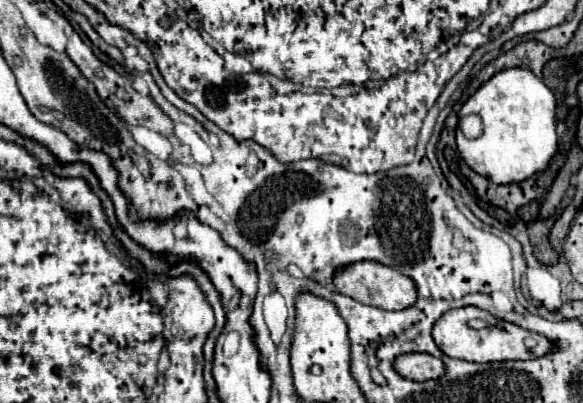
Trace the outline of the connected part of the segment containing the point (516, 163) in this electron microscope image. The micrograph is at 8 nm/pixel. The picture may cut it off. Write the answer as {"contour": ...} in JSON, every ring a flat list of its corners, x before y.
{"contour":[[507,68,493,74,459,110,459,116,467,114,481,116,483,134,477,140,467,140,457,132,457,150,471,170,487,176,495,184,523,182,545,170,557,150,555,96,527,68]]}

